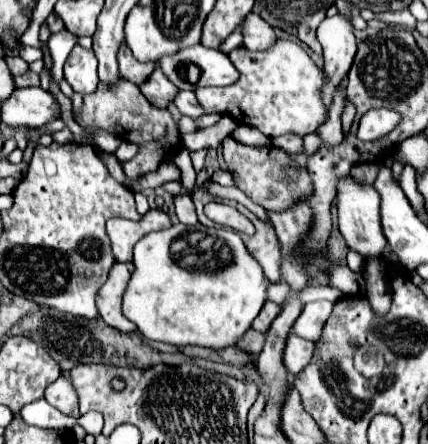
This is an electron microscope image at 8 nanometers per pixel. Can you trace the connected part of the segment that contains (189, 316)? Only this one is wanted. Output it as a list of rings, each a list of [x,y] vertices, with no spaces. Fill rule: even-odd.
[[[181,223],[172,225],[170,229],[154,231],[146,237],[142,237],[134,245],[134,267],[136,271],[132,273],[132,279],[128,283],[128,289],[124,293],[124,315],[138,325],[138,331],[150,339],[150,341],[162,341],[170,343],[176,347],[184,345],[198,345],[198,347],[210,347],[210,349],[226,349],[234,347],[236,341],[250,329],[252,319],[260,313],[264,303],[268,301],[268,281],[262,273],[260,263],[248,253],[244,241],[240,239],[238,233],[234,231],[224,231],[224,241],[232,251],[234,261],[228,267],[220,267],[212,273],[206,271],[188,271],[180,267],[176,261],[170,257],[170,245],[174,239],[178,239],[184,233],[184,225]]]

